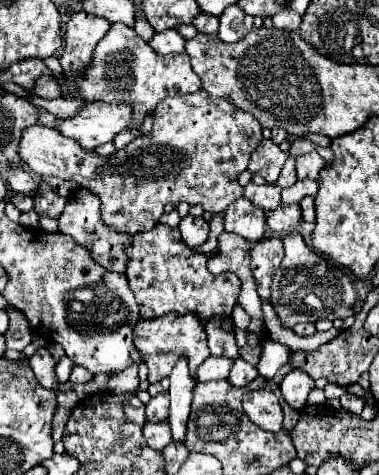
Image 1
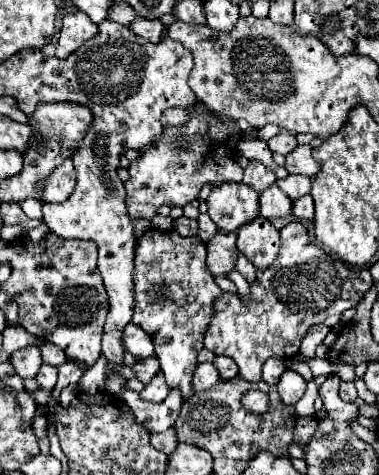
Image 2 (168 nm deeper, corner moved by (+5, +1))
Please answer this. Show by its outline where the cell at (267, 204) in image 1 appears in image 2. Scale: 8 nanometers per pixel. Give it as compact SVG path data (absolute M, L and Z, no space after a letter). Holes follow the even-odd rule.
M248 161L246 169L244 169L244 183L248 187L252 187L254 191L264 191L266 187L274 185L276 175L272 171L268 171L268 167L264 167L264 163L260 161Z

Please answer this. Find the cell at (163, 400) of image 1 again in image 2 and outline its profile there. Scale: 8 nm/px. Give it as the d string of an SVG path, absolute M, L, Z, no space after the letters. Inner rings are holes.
M160 371L160 373L156 373L156 375L152 377L152 381L150 381L148 385L144 385L144 389L140 391L140 397L142 397L144 401L160 403L160 401L166 399L168 391L170 391L170 387L164 383L164 373Z

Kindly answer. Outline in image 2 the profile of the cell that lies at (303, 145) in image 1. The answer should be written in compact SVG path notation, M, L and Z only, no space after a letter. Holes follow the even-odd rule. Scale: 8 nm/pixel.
M280 131L276 137L268 139L268 149L270 149L272 153L280 153L280 155L292 153L296 145L298 145L298 143L296 143L294 135L290 135L290 133L286 133L286 131Z

